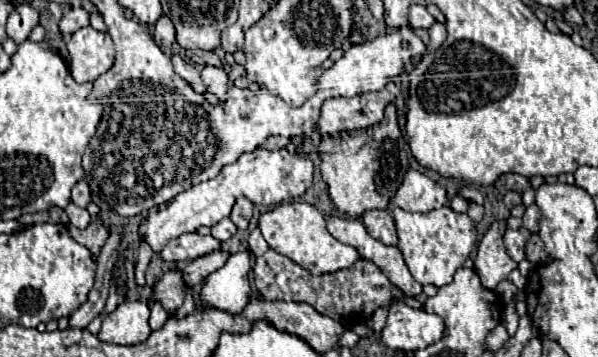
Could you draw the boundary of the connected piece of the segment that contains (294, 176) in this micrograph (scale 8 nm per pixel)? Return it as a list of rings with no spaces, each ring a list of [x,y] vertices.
[[[256,148],[250,154],[242,154],[234,164],[224,166],[216,178],[180,192],[166,210],[144,218],[140,224],[140,236],[144,236],[144,240],[152,246],[154,252],[160,252],[170,238],[194,232],[200,226],[214,226],[216,222],[220,222],[224,216],[230,214],[232,204],[238,196],[246,196],[258,206],[276,206],[284,200],[302,196],[310,186],[312,160],[306,154],[288,152],[284,148],[276,152]]]

